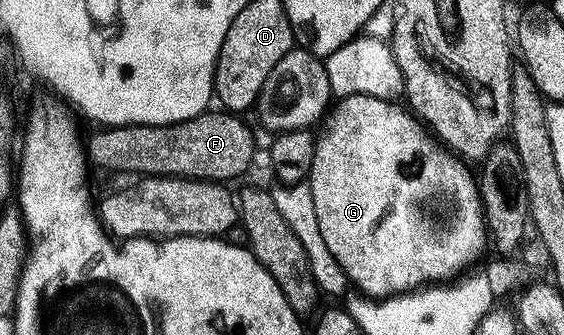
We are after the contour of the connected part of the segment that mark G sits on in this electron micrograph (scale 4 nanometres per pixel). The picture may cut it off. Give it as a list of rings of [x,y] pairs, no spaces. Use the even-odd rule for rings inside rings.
[[[352,95],[350,98],[343,98],[339,101],[329,111],[328,117],[325,119],[324,127],[326,126],[326,131],[323,134],[320,134],[318,138],[318,147],[316,148],[316,160],[314,161],[314,167],[312,168],[312,172],[310,173],[308,179],[308,189],[311,194],[311,200],[315,206],[315,214],[316,220],[319,221],[319,232],[320,236],[324,238],[324,243],[328,244],[329,252],[336,258],[336,260],[340,264],[340,268],[343,269],[343,272],[349,278],[349,281],[359,286],[357,288],[363,295],[365,295],[369,299],[375,300],[383,300],[393,298],[395,295],[403,295],[409,294],[411,291],[416,291],[419,288],[429,287],[431,284],[446,284],[449,283],[451,280],[457,279],[459,275],[463,273],[461,272],[465,266],[470,266],[473,264],[474,261],[477,260],[478,257],[481,256],[482,253],[485,252],[486,248],[488,250],[488,229],[486,225],[486,214],[483,210],[482,206],[482,198],[481,192],[479,190],[479,183],[476,181],[475,175],[474,178],[470,175],[471,167],[467,165],[465,161],[459,155],[449,151],[446,149],[443,143],[439,142],[437,138],[434,137],[433,133],[409,109],[403,108],[401,110],[400,105],[395,104],[393,101],[386,101],[384,99],[374,99],[369,98],[366,95]],[[378,154],[386,154],[386,159],[378,158]]]

